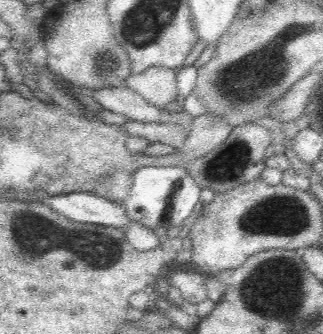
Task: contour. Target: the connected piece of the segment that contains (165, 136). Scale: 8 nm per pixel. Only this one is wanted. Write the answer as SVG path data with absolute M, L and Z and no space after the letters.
M128 121L122 126L129 137L146 139L150 143L161 143L173 150L180 149L188 139L189 132L170 124L148 124L144 122Z

